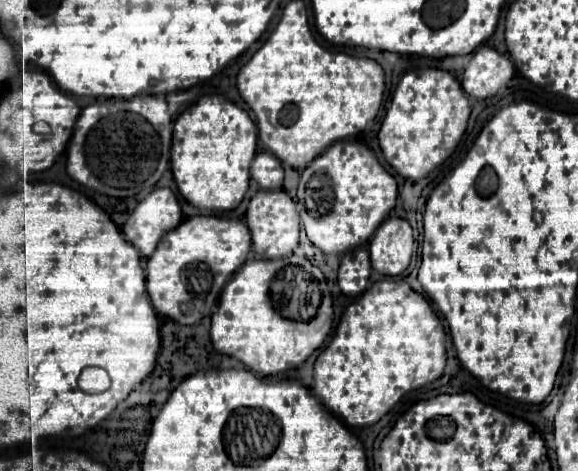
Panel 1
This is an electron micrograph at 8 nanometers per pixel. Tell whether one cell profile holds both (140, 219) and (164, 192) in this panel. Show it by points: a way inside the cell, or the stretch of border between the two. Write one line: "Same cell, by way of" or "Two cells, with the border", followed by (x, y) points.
Same cell, by way of (152, 199)

